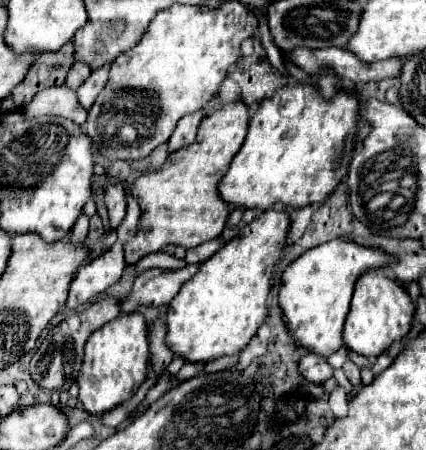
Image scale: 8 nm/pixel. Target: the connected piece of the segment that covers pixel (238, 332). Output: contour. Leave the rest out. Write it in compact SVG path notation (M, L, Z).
M264 210L238 236L226 242L212 258L202 262L200 270L180 288L168 308L166 342L174 354L180 354L186 362L208 362L220 356L232 356L252 340L260 324L268 318L266 300L272 286L272 268L268 268L268 258L280 256L288 248L288 228L290 214L286 210Z

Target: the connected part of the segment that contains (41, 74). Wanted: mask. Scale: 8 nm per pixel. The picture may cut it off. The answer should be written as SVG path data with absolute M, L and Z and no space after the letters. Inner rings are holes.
M66 42L56 52L40 52L40 56L34 60L34 64L32 64L30 72L26 74L26 78L10 94L14 104L18 108L22 108L34 98L34 94L38 90L48 88L48 86L64 84L66 74L70 70L70 68L66 68L66 62L72 64L74 56L76 56L74 42Z

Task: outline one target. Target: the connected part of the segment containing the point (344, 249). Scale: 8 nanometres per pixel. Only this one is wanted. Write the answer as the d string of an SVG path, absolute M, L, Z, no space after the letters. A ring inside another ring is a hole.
M334 238L304 252L284 270L280 284L280 306L292 336L302 346L322 356L330 356L338 350L338 346L342 346L342 328L356 280L370 268L388 266L392 258L394 256L382 248L362 246L346 238Z

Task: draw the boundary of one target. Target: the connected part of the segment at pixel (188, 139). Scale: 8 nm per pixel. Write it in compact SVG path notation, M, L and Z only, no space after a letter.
M194 112L190 116L184 116L178 122L174 134L168 140L168 154L174 154L174 152L182 150L182 148L190 146L196 140L196 128L198 128L202 118L204 118L204 112Z

